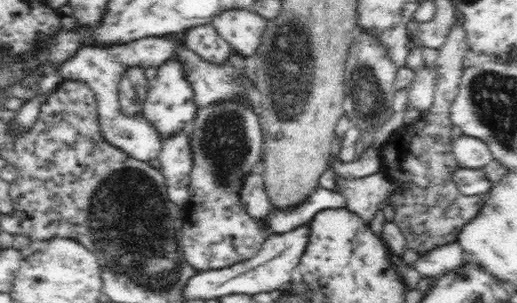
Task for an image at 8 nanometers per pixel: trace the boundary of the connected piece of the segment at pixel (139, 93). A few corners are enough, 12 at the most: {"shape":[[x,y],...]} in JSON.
{"shape":[[144,68],[126,71],[119,84],[121,112],[141,113],[149,80]]}

